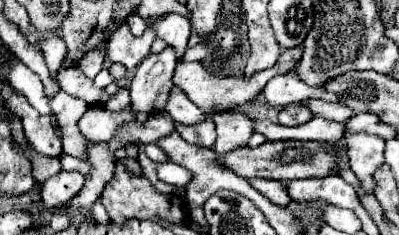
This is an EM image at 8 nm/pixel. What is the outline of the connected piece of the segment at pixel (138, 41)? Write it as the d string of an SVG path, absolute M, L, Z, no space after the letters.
M147 20L147 28L143 36L133 36L129 32L127 22L123 22L111 36L109 36L109 48L107 48L107 62L119 62L125 68L137 68L143 58L149 56L149 48L153 40L157 38L153 32L155 20Z

